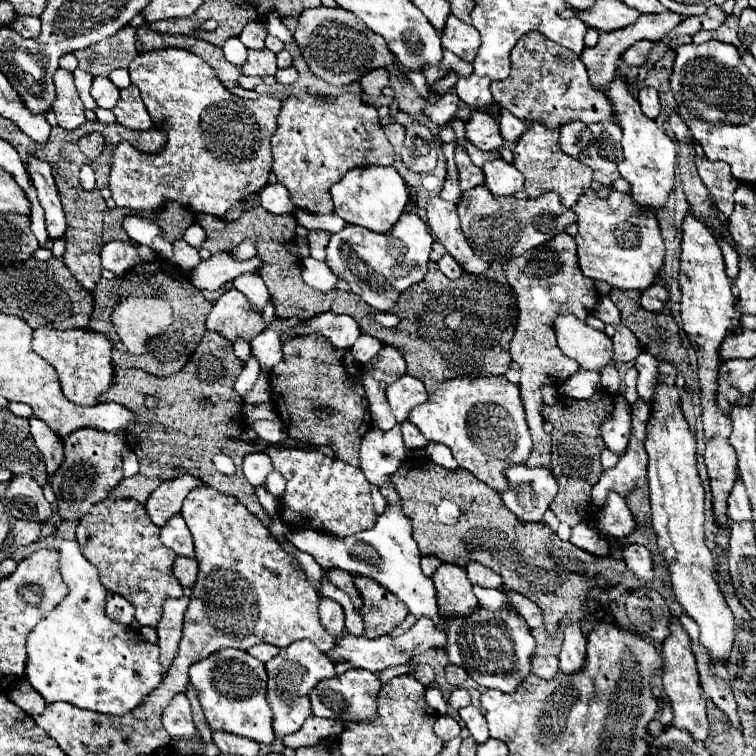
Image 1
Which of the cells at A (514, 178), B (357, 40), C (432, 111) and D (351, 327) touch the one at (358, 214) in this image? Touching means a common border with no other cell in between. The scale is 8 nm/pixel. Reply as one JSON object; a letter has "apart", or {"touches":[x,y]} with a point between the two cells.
{"A":"apart","B":"apart","C":"apart","D":"apart"}

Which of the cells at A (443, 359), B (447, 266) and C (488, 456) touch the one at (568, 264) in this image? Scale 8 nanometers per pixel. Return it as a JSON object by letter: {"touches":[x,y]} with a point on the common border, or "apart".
{"A":{"touches":[515,312]},"B":"apart","C":{"touches":[526,423]}}

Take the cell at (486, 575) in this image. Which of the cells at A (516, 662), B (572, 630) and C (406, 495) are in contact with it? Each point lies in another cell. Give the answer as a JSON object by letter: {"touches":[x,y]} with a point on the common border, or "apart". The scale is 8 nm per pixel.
{"A":{"touches":[486,587]},"B":"apart","C":{"touches":[489,567]}}

